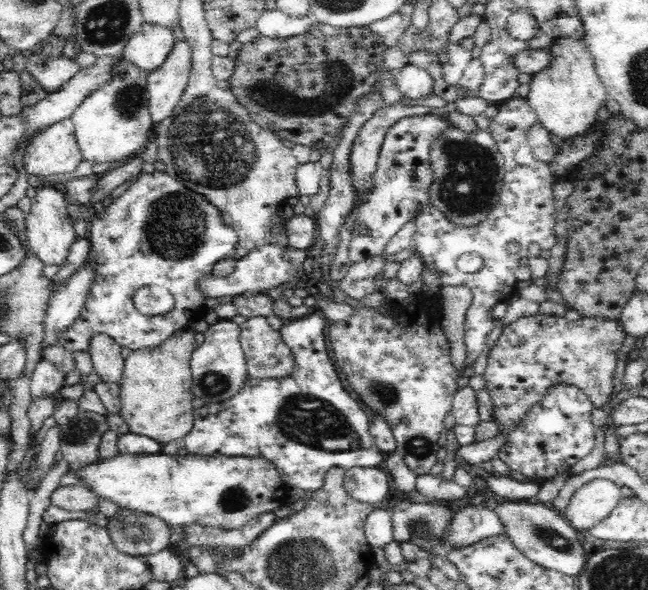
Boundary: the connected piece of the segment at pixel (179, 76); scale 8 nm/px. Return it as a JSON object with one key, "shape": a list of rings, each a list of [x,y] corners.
{"shape":[[[178,39],[174,42],[174,48],[170,51],[168,58],[156,70],[149,72],[147,80],[149,113],[151,114],[152,122],[155,124],[168,118],[180,98],[182,98],[189,81],[191,60],[191,48],[188,41]]]}

